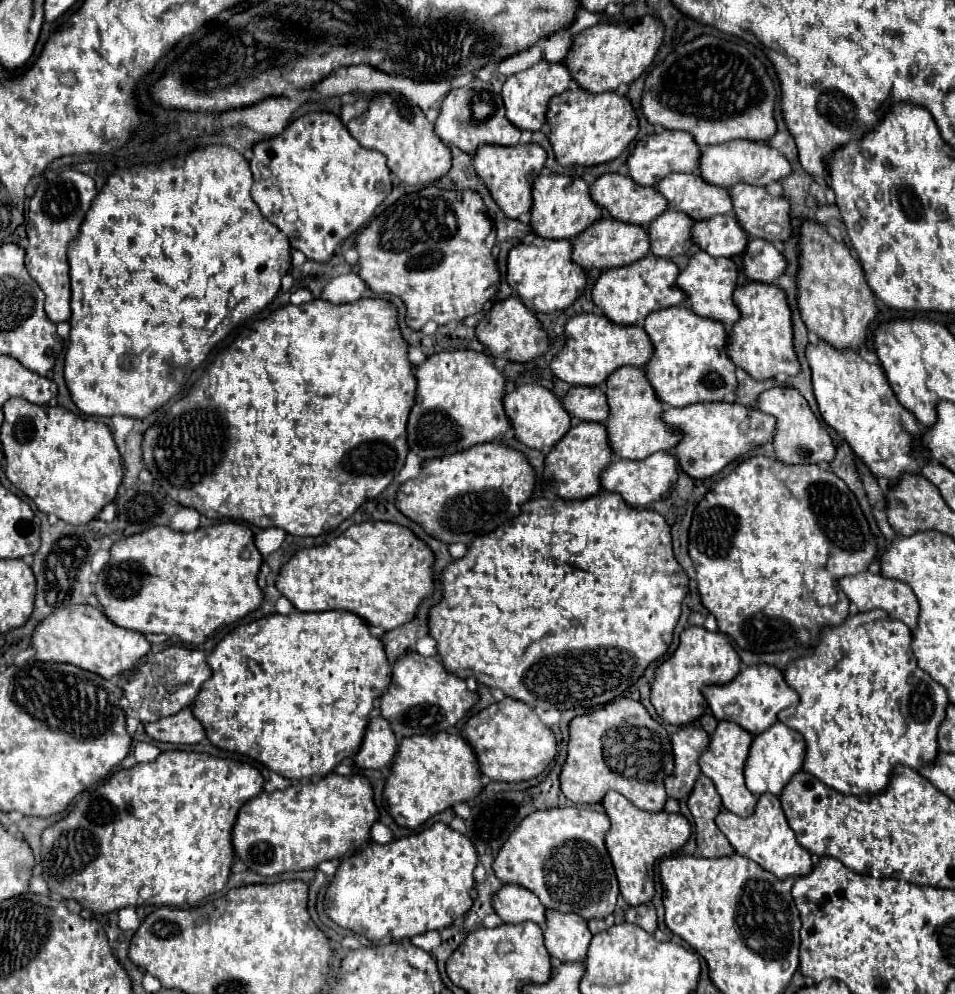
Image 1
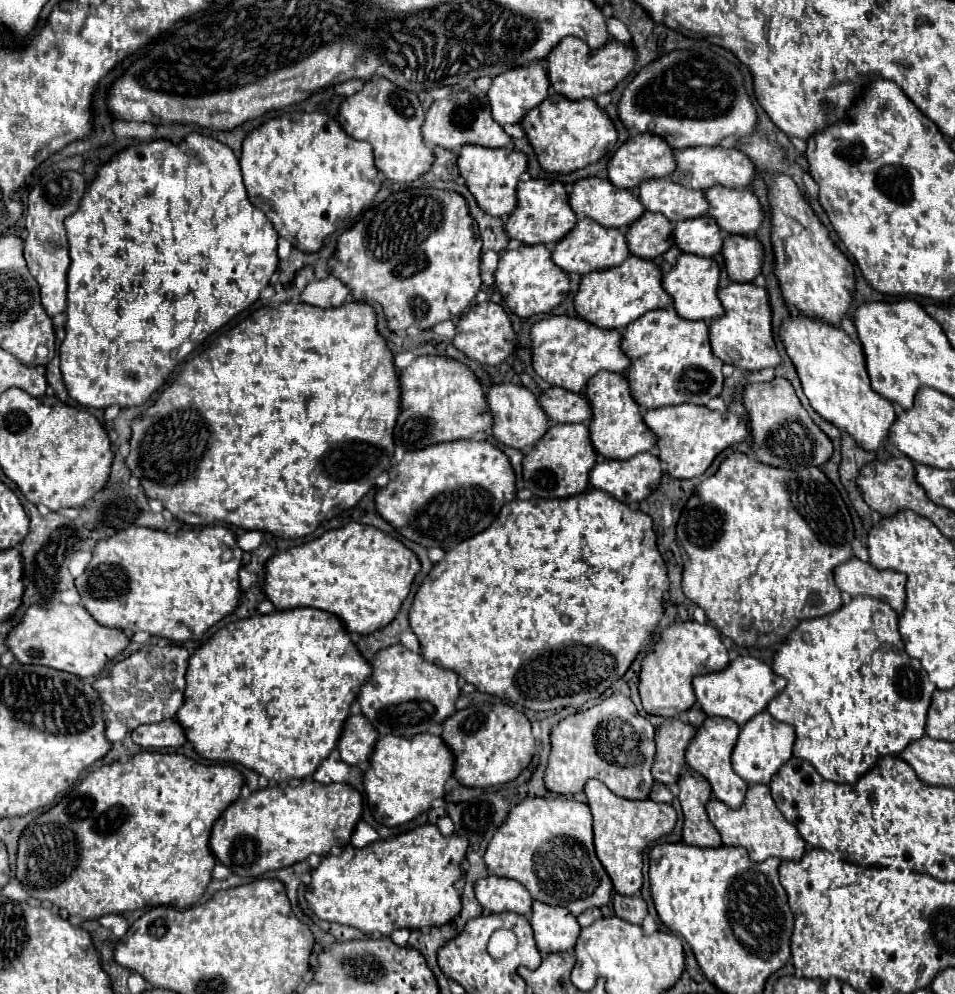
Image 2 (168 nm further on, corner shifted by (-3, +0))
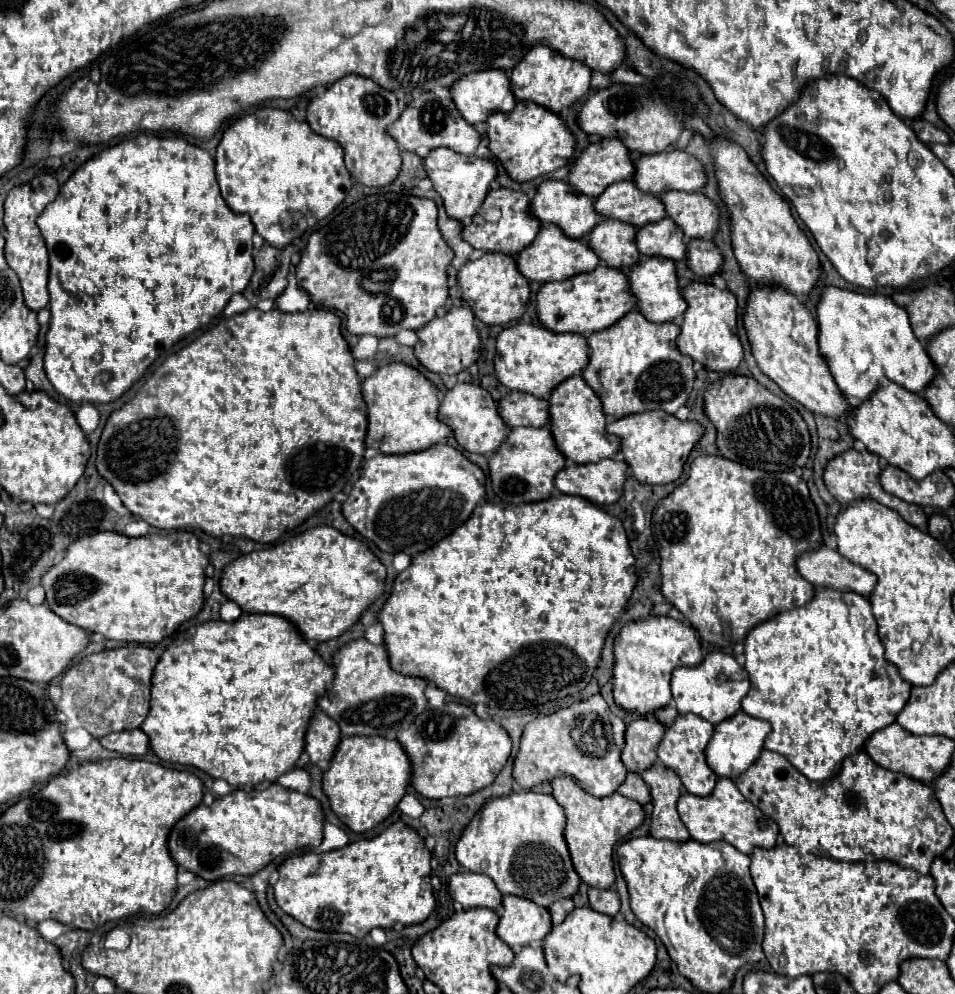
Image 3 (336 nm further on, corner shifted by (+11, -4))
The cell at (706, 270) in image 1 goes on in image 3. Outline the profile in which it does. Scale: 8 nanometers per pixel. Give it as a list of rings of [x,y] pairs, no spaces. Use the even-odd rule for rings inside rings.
[[[654,256],[644,262],[638,262],[636,266],[632,266],[628,274],[628,284],[630,284],[632,296],[636,298],[636,308],[650,322],[674,322],[688,308],[680,296],[680,288],[676,282],[676,266],[668,258]]]

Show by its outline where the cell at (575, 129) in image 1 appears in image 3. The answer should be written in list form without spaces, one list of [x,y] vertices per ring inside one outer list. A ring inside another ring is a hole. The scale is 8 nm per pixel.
[[[516,102],[514,110],[494,112],[492,116],[488,116],[486,136],[490,152],[516,182],[526,182],[566,166],[572,160],[574,152],[574,136],[566,128],[564,120],[534,102]]]

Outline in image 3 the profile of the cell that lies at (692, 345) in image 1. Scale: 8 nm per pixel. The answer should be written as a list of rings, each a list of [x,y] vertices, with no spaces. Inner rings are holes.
[[[634,308],[610,328],[594,332],[586,338],[590,358],[588,366],[582,370],[582,378],[600,398],[602,410],[608,418],[622,418],[648,410],[674,414],[686,404],[696,372],[692,368],[692,358],[680,354],[676,346],[678,334],[680,326],[674,322],[648,322]]]

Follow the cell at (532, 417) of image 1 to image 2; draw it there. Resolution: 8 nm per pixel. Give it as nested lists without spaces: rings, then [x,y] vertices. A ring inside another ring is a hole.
[[[494,384],[486,390],[486,400],[494,416],[492,424],[492,434],[506,446],[518,448],[518,450],[530,450],[534,446],[534,440],[550,428],[550,418],[546,412],[542,412],[542,406],[538,404],[538,398],[524,386],[516,384]]]

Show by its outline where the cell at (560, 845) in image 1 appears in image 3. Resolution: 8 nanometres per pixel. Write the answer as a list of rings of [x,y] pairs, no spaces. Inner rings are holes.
[[[520,790],[486,800],[480,812],[472,818],[472,824],[468,824],[464,836],[460,836],[460,840],[456,842],[456,860],[462,864],[464,870],[490,876],[502,894],[522,896],[536,902],[538,906],[548,908],[560,898],[572,898],[578,892],[580,884],[580,876],[572,866],[564,840],[564,820],[566,818],[562,806],[548,794]]]

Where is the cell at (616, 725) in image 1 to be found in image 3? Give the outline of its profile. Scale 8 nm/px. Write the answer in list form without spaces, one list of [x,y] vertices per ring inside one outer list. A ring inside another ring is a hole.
[[[594,694],[582,702],[574,702],[568,708],[540,716],[526,724],[520,738],[520,750],[514,758],[512,776],[526,790],[550,782],[550,778],[568,776],[592,796],[610,796],[624,782],[626,774],[626,768],[620,760],[624,730],[626,724],[608,710],[608,704],[600,694]],[[576,720],[580,724],[580,742],[572,736]]]

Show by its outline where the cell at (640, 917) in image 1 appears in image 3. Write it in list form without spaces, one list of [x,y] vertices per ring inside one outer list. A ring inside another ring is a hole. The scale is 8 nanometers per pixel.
[[[588,888],[588,902],[590,908],[594,908],[596,912],[604,912],[608,916],[616,916],[620,912],[620,898],[614,888],[606,888],[606,890]]]

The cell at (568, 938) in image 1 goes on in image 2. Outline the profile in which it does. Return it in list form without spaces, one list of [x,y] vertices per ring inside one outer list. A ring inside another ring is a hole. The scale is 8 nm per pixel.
[[[542,902],[532,904],[530,924],[534,928],[536,946],[542,954],[574,952],[574,942],[578,942],[578,932],[582,930],[576,916],[566,912],[566,908]]]

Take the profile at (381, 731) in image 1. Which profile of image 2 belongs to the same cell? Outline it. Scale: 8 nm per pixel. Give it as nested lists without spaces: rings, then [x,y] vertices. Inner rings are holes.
[[[354,704],[352,714],[346,720],[342,738],[338,742],[340,758],[350,766],[364,766],[370,762],[376,740],[378,732],[374,732],[374,726],[366,722],[366,716],[362,716],[358,704]]]

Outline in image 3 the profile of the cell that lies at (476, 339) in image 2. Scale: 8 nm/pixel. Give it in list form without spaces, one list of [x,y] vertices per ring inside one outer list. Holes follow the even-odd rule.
[[[468,306],[452,308],[444,316],[430,320],[424,328],[418,330],[418,342],[414,344],[414,356],[418,362],[440,376],[444,374],[458,374],[474,364],[480,356],[480,338],[474,328],[474,314]]]

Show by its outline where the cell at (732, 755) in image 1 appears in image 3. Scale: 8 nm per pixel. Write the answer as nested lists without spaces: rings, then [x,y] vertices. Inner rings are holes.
[[[678,714],[674,722],[666,728],[664,738],[658,744],[658,758],[664,762],[664,766],[672,768],[680,776],[684,788],[696,796],[708,796],[716,784],[716,774],[708,768],[704,758],[704,746],[710,742],[712,730],[714,726],[700,716]]]

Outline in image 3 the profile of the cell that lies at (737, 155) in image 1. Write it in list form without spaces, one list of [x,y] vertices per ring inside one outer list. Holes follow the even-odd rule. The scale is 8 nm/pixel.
[[[672,148],[652,156],[638,156],[634,160],[632,182],[648,194],[662,194],[668,190],[700,192],[706,176],[694,156]]]

